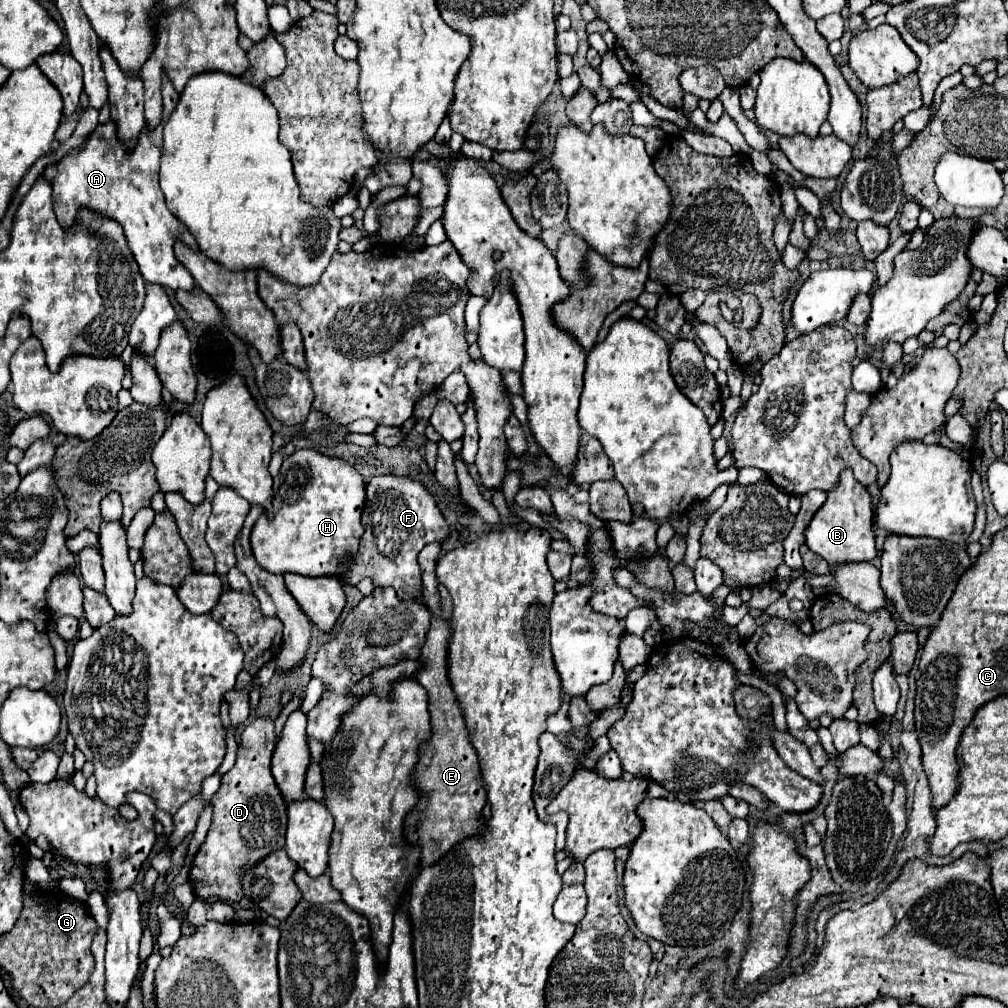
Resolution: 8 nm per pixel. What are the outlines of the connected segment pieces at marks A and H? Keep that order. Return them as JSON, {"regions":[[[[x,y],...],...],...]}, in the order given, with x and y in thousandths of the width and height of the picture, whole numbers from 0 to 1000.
{"regions":[[[[163,78],[161,82],[160,92],[162,119],[155,130],[143,130],[139,134],[139,140],[131,152],[123,150],[121,142],[115,136],[113,120],[107,120],[105,124],[97,124],[97,128],[87,136],[85,144],[79,150],[71,150],[58,162],[58,174],[52,182],[54,211],[62,227],[67,227],[75,221],[77,207],[89,207],[101,215],[119,221],[127,245],[131,247],[133,257],[139,265],[139,271],[147,281],[190,289],[194,285],[194,279],[173,255],[173,241],[179,239],[192,249],[196,243],[192,241],[192,235],[185,229],[185,225],[167,209],[158,184],[162,127],[177,102],[177,92],[167,78]]],[[[298,445],[292,451],[288,451],[288,453],[282,455],[276,473],[272,473],[272,489],[280,489],[280,503],[278,505],[272,505],[272,509],[270,509],[268,515],[264,515],[264,511],[258,511],[258,515],[254,517],[254,521],[250,525],[248,539],[250,539],[250,547],[252,547],[254,557],[264,566],[268,566],[268,568],[296,568],[296,570],[304,570],[304,572],[339,572],[341,568],[345,568],[347,555],[353,551],[355,541],[357,541],[357,533],[361,529],[361,523],[357,519],[357,513],[359,513],[361,499],[363,499],[363,479],[361,479],[359,471],[355,471],[355,467],[351,467],[351,463],[347,463],[345,459],[341,459],[337,455],[323,453],[323,451],[319,451],[319,449],[312,447],[312,445]]]]}

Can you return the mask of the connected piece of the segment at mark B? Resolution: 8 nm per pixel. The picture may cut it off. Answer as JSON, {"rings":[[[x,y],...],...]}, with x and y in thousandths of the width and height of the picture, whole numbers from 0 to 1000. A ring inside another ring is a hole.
{"rings":[[[837,467],[831,483],[821,487],[819,499],[810,507],[798,531],[804,547],[817,553],[821,561],[863,559],[871,551],[869,533],[865,527],[865,497],[861,487],[847,475],[845,467]]]}

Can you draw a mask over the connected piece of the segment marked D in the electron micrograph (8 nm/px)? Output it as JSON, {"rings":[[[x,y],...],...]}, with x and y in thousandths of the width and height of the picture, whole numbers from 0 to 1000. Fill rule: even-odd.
{"rings":[[[262,711],[248,715],[240,727],[232,761],[220,769],[218,783],[210,791],[212,811],[204,834],[194,846],[188,862],[192,888],[198,892],[220,892],[236,896],[242,890],[240,866],[268,846],[282,840],[284,799],[268,767],[268,753],[274,741],[272,717]]]}

